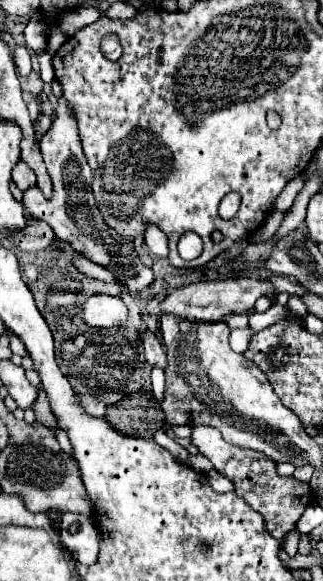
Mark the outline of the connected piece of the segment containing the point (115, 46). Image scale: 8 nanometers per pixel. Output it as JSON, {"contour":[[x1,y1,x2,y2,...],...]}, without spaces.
{"contour":[[107,34,101,42,101,50,109,60,117,60,121,56,121,42,117,34]]}

